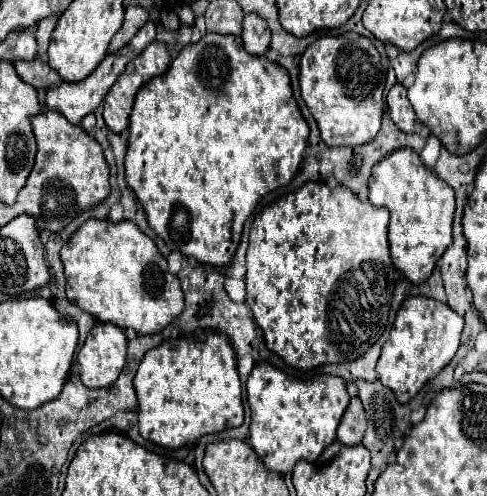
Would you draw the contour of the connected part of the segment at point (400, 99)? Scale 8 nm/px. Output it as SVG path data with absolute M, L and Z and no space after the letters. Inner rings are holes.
M396 83L390 89L390 93L386 97L386 103L388 103L388 111L390 111L392 121L402 131L412 131L414 129L414 121L416 121L416 113L414 113L412 103L406 97L406 87L402 83Z

